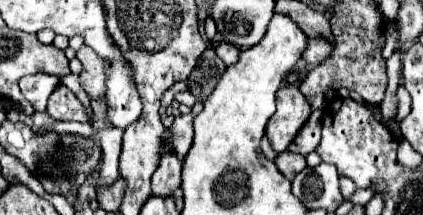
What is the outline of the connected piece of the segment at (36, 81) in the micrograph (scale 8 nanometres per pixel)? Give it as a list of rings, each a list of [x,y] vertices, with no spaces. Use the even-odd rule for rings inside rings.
[[[31,74],[19,80],[19,86],[25,98],[35,106],[37,112],[45,112],[47,100],[59,84],[61,84],[61,78],[51,74]]]

